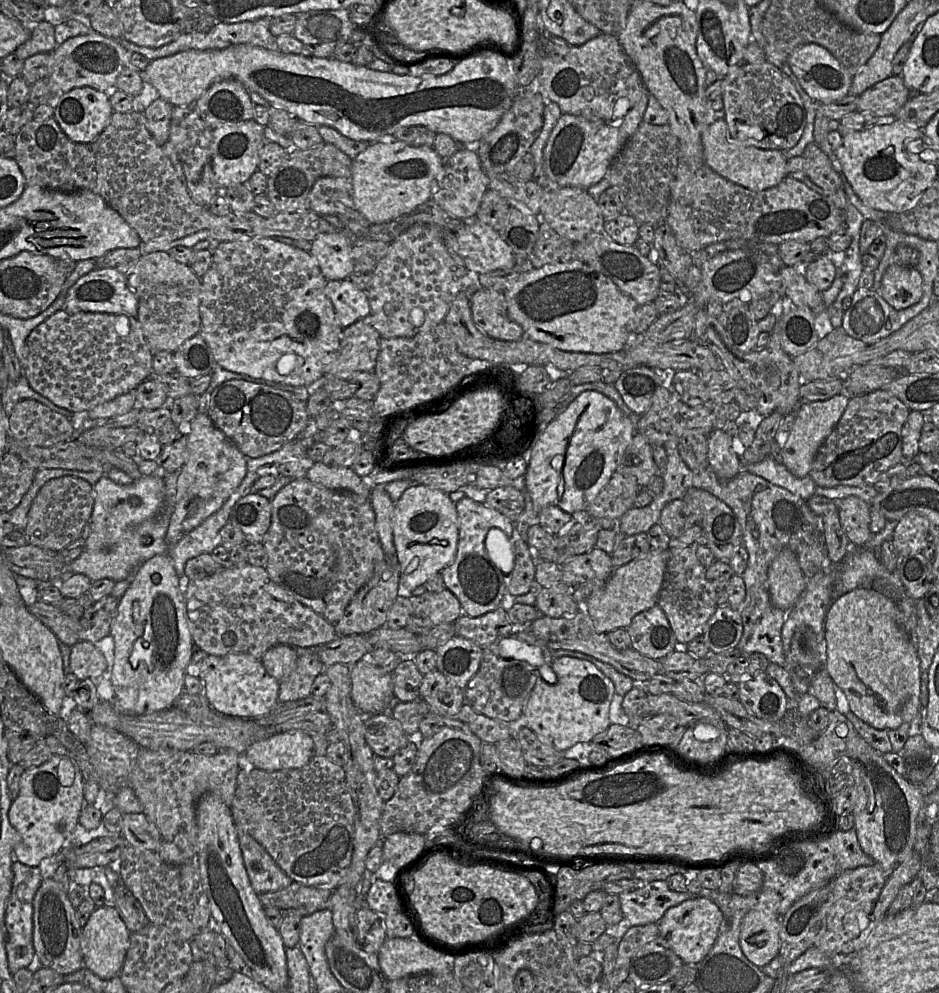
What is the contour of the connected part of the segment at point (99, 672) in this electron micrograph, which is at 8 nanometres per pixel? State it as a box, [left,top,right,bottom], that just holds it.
[70,641,107,681]

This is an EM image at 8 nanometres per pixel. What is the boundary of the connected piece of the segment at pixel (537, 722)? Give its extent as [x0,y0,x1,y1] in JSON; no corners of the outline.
[524,657,614,750]

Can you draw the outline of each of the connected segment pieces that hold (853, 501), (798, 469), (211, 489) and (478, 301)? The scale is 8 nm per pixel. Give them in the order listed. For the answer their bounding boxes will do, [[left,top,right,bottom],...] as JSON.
[[831,496,872,547],[782,394,848,478],[166,413,247,546],[470,288,524,341]]

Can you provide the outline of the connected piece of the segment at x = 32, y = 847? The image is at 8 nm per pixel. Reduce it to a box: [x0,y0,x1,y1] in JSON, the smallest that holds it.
[9,755,84,867]

